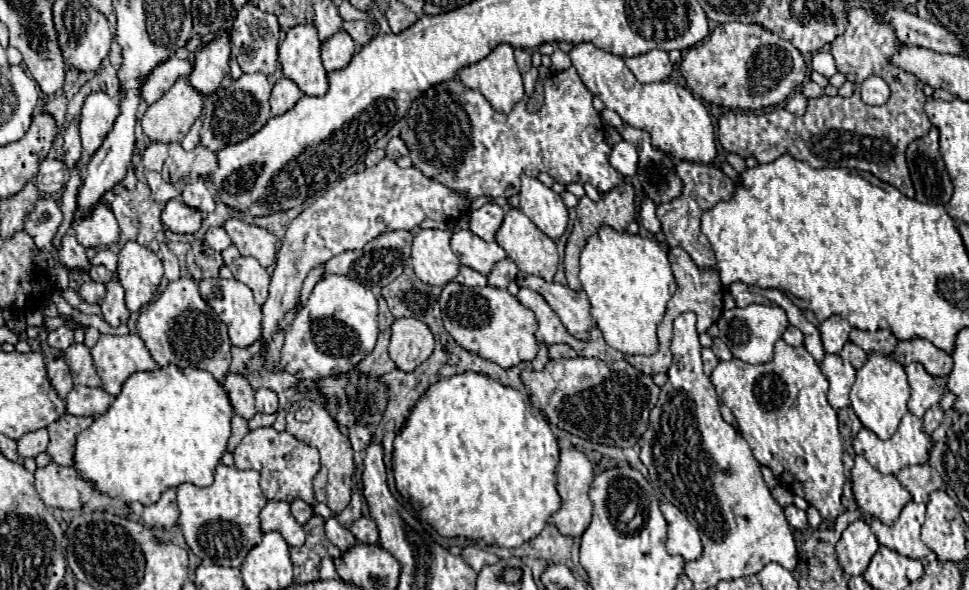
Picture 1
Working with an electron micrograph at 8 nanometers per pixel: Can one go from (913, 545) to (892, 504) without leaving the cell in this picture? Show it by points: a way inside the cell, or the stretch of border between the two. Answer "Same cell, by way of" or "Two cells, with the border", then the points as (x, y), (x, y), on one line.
Two cells, with the border (869, 520), (877, 519), (884, 523), (884, 525), (895, 525), (906, 503), (912, 500)

